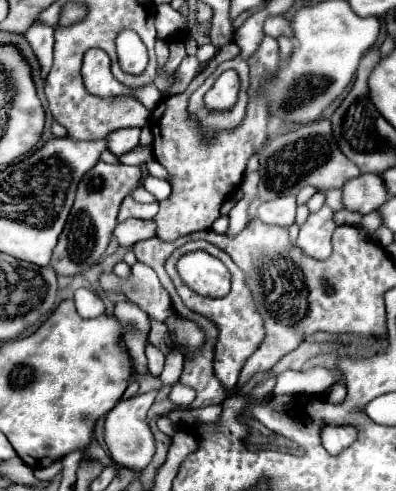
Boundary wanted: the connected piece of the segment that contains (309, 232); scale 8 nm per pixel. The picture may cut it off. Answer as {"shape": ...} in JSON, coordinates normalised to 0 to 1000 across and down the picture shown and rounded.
{"shape":[[[818,418],[808,430],[783,434],[773,454],[758,462],[747,495],[793,527],[823,527],[838,515],[838,475],[848,466],[843,430]]]}

